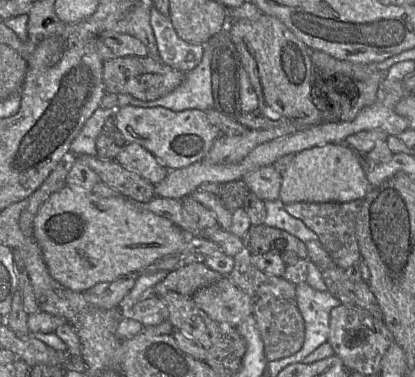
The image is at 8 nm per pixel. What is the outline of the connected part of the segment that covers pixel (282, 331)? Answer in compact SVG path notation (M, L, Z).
M155 196L146 203L146 208L159 216L171 220L189 236L202 236L212 240L222 247L224 253L233 257L234 267L228 277L248 295L252 303L253 315L264 345L264 353L269 361L291 356L302 348L305 338L305 322L297 306L295 284L287 281L282 276L269 275L256 268L251 262L252 254L245 247L241 238L233 233L223 230L218 225L202 231L190 226L183 217L180 200Z

